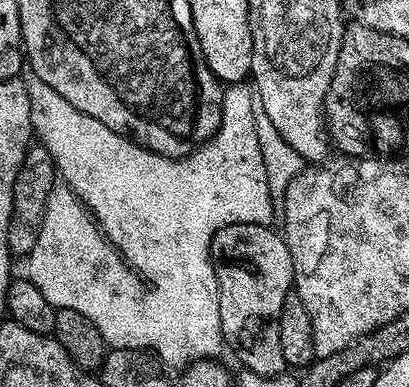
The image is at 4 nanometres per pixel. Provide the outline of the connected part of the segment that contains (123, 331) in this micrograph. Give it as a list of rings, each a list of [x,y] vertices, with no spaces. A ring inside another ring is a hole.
[[[32,77],[27,80],[28,96],[30,97],[30,117],[32,118],[32,129],[35,138],[39,140],[42,146],[48,150],[52,160],[56,163],[56,180],[52,186],[52,192],[48,198],[46,205],[46,213],[44,218],[40,220],[40,232],[38,233],[38,241],[34,245],[34,249],[26,257],[28,263],[27,278],[31,279],[34,285],[38,285],[38,290],[42,293],[42,297],[46,297],[46,301],[50,301],[50,305],[57,309],[74,310],[77,313],[82,313],[87,320],[92,321],[98,327],[99,333],[104,338],[109,348],[118,351],[139,351],[141,353],[148,352],[159,360],[161,364],[167,365],[172,369],[187,367],[190,363],[196,363],[200,359],[216,359],[219,356],[219,351],[225,350],[224,334],[222,333],[222,317],[220,316],[220,294],[218,293],[218,277],[216,271],[212,267],[212,238],[220,232],[224,227],[230,226],[232,223],[257,223],[263,227],[272,227],[276,219],[274,205],[271,203],[270,188],[266,179],[265,162],[262,159],[261,146],[258,145],[258,128],[255,125],[255,109],[258,106],[257,96],[254,94],[253,88],[247,82],[234,83],[224,87],[224,100],[222,101],[222,121],[216,134],[208,140],[207,143],[201,143],[195,151],[184,155],[180,159],[168,159],[164,155],[159,155],[153,151],[147,151],[144,147],[140,147],[132,139],[127,139],[125,135],[114,133],[106,125],[102,125],[102,121],[98,121],[94,117],[90,117],[90,113],[82,113],[82,109],[74,109],[74,105],[70,105],[70,101],[66,101],[66,97],[62,97],[62,93],[54,93],[54,89],[50,89],[50,85],[46,85],[46,81]]]

